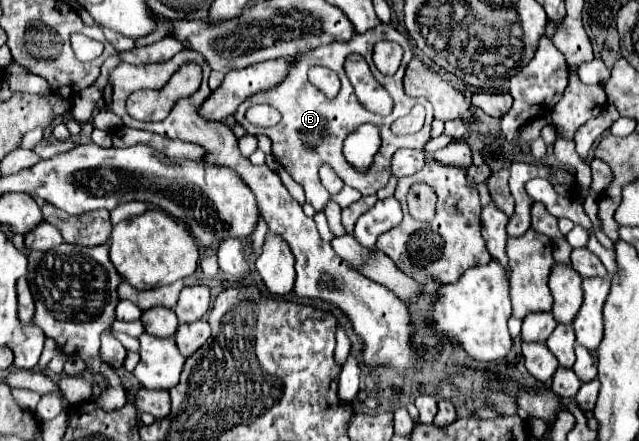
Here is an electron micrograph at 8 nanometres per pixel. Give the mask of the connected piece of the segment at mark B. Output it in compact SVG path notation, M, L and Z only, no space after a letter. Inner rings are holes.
M379 24L375 26L373 30L367 30L365 34L355 34L351 42L333 42L333 44L327 44L327 46L319 46L311 52L305 52L301 56L297 56L293 62L291 62L291 68L285 76L283 82L279 82L277 86L273 86L271 90L265 90L265 92L259 92L259 94L253 94L251 98L247 98L235 112L235 120L237 124L241 124L249 134L267 134L271 140L273 140L273 156L275 160L293 176L293 180L297 184L303 186L305 194L307 194L307 202L313 204L315 210L323 210L325 204L329 202L329 192L323 188L321 180L319 180L319 164L321 162L327 162L331 164L331 168L337 172L337 176L349 184L351 188L359 190L363 196L369 196L369 194L375 194L377 190L385 188L389 178L391 178L391 158L393 154L399 150L399 148L419 148L423 150L425 144L431 140L431 120L433 120L433 110L431 110L431 104L425 100L425 98L411 98L405 94L403 90L403 72L407 68L411 60L411 44L409 40L393 26L393 24ZM379 40L393 40L397 44L403 46L403 62L399 66L399 70L393 74L393 76L385 76L377 70L377 66L373 64L371 60L371 52L373 52L373 44L379 42ZM349 54L361 54L375 79L389 92L395 106L393 106L393 112L389 116L377 116L377 114L371 114L369 110L365 110L359 100L355 98L353 90L351 90L351 82L347 80L345 76L345 70L343 70L343 62ZM313 64L325 64L325 66L331 66L331 70L335 70L341 78L341 90L335 98L325 98L325 94L321 90L317 90L311 82L307 82L307 70L309 66ZM253 104L271 104L275 106L279 112L281 112L281 122L273 128L247 128L247 120L245 120L245 110L247 106L253 106ZM415 104L423 104L427 108L427 124L413 136L395 136L391 134L389 126L409 114L409 110L415 106ZM365 122L373 122L379 126L381 130L381 138L383 138L382 145L379 152L375 155L375 164L371 166L371 170L367 174L355 174L355 170L347 164L345 156L343 156L343 140L347 138L347 134L351 134L351 130L355 130L357 126L365 124Z

